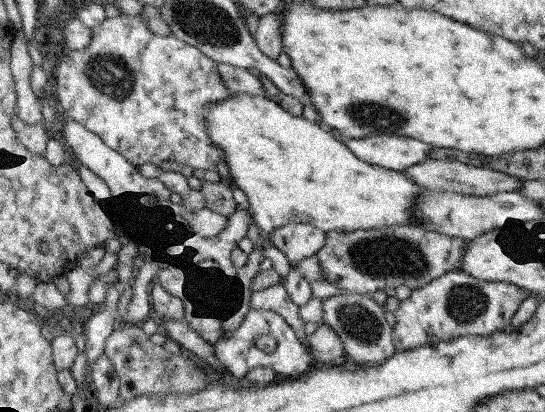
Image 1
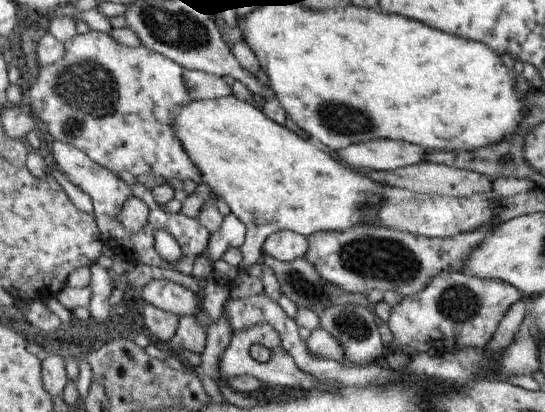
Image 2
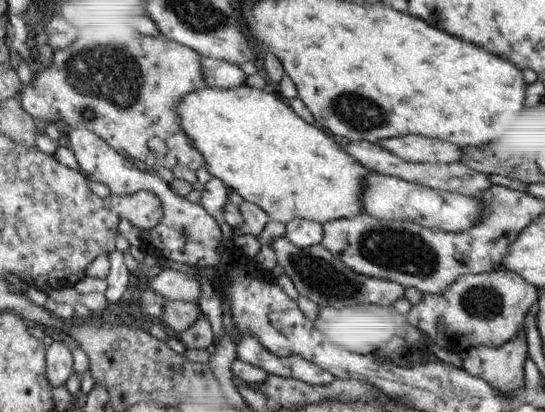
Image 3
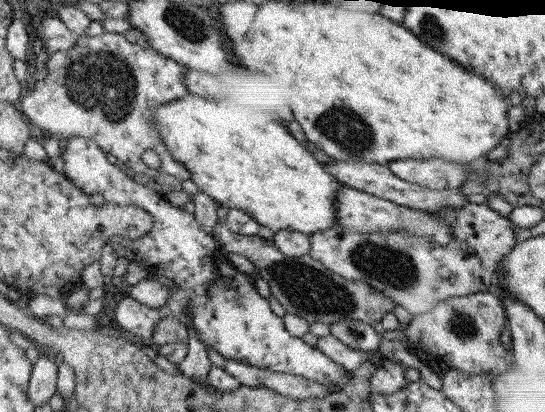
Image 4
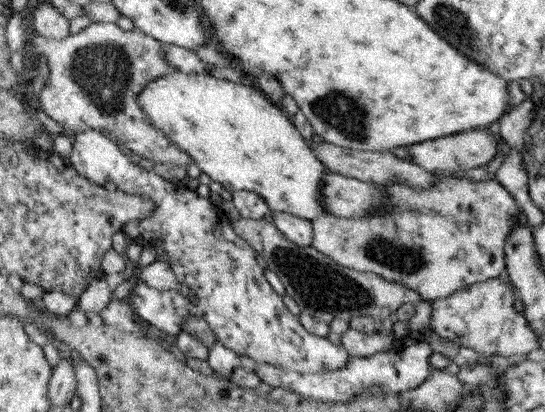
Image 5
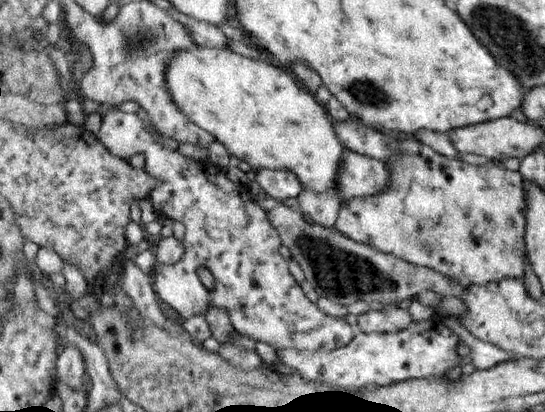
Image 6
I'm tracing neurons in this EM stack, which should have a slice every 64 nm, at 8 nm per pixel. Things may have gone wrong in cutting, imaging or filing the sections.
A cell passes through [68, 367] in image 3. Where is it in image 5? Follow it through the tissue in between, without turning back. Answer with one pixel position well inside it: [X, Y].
[63, 384]

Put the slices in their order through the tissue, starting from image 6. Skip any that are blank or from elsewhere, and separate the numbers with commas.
6, 5, 4, 3, 2, 1

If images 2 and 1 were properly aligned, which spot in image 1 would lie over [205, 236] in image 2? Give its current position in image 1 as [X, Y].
[220, 226]

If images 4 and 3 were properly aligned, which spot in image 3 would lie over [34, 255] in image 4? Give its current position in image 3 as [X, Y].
[44, 250]

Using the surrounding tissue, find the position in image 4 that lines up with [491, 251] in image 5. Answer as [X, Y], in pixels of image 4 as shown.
[475, 269]

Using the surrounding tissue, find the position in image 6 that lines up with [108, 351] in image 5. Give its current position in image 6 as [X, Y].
[121, 323]

